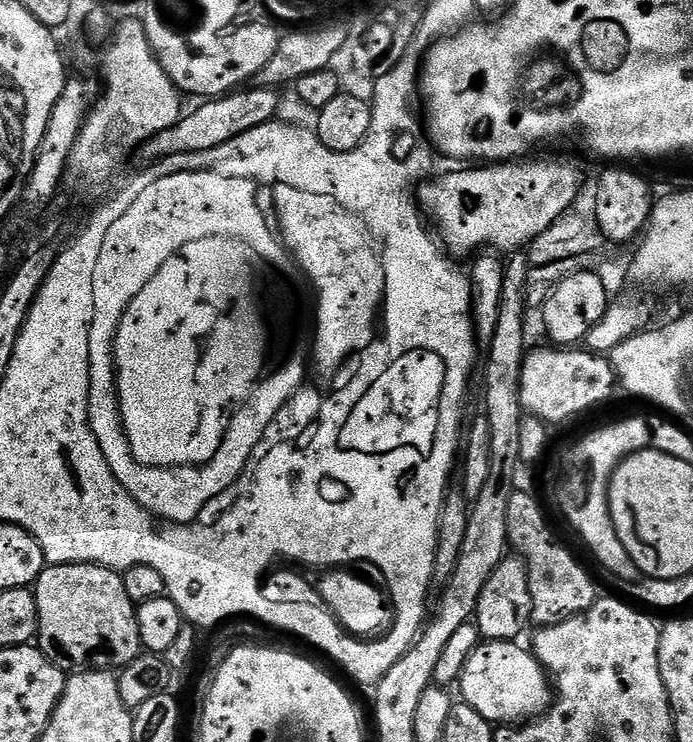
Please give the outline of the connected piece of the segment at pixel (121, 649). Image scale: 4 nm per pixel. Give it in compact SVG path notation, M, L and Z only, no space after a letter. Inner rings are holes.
M48 564L36 579L34 585L34 595L36 597L36 610L38 612L38 622L36 631L38 633L38 647L41 652L47 654L52 663L65 670L84 670L91 665L96 670L119 670L126 667L130 662L134 662L136 656L141 655L140 639L138 638L138 618L136 617L136 605L126 594L126 586L122 586L122 575L117 569L107 568L101 564Z

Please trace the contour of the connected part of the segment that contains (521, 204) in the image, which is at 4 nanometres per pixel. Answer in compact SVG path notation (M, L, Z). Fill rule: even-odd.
M517 158L511 162L496 162L491 166L468 166L465 172L448 172L441 180L429 179L415 189L419 211L430 224L432 219L431 227L438 233L439 243L453 257L471 257L481 250L491 250L496 254L519 253L527 249L532 240L538 238L538 234L550 230L552 224L561 223L567 217L564 215L580 196L580 187L584 184L583 170L572 160L532 159Z

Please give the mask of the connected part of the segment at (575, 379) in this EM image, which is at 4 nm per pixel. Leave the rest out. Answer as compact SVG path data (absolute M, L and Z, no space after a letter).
M536 348L524 357L520 375L520 406L527 415L536 416L549 426L560 424L571 416L580 416L612 396L617 387L615 367L603 355L587 350Z

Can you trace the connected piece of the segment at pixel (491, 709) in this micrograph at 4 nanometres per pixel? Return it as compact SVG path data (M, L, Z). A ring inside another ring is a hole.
M511 640L482 642L466 658L458 681L459 699L469 704L493 726L516 726L539 717L554 699L553 689L544 671L527 647L519 648Z

